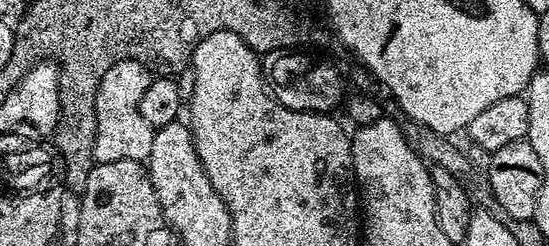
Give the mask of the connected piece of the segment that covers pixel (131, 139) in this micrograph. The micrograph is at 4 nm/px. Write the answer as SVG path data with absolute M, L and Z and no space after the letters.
M116 61L98 86L96 93L96 141L94 142L95 163L108 161L149 160L152 153L152 137L155 128L140 117L140 97L148 93L148 85L152 78L151 68L145 67L140 61Z

